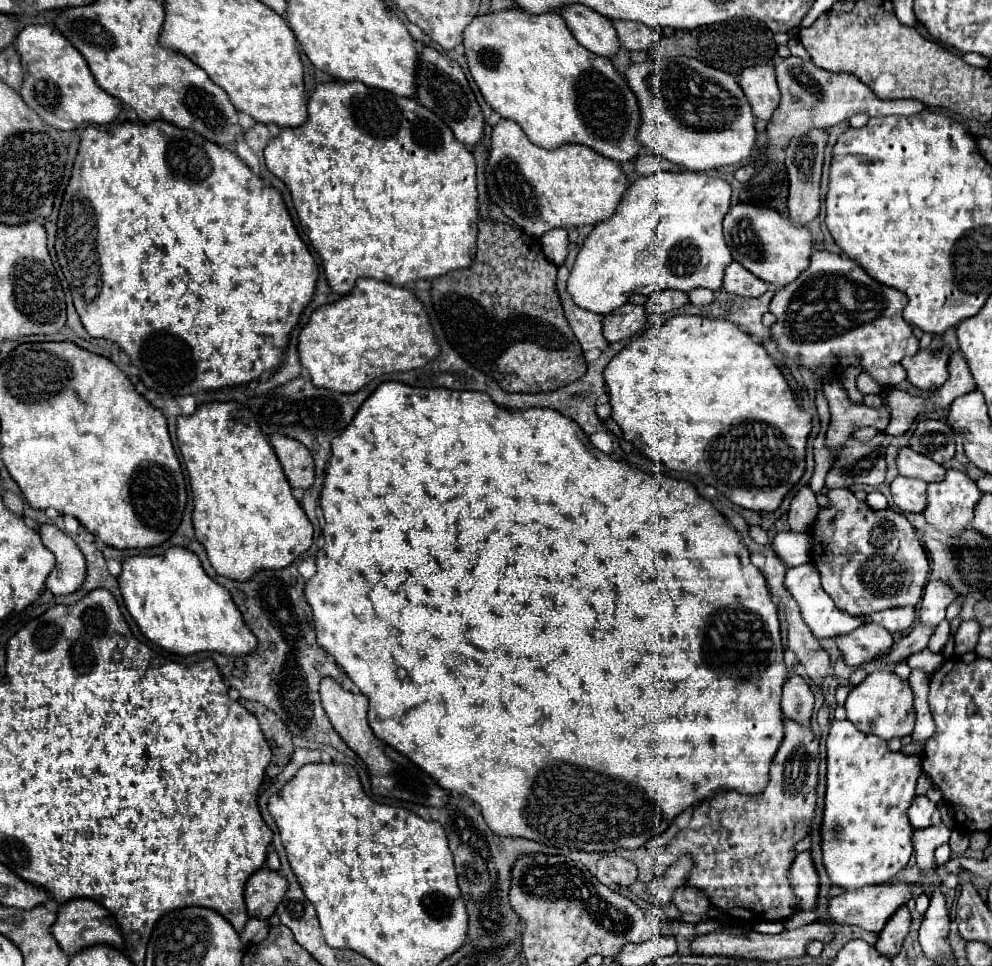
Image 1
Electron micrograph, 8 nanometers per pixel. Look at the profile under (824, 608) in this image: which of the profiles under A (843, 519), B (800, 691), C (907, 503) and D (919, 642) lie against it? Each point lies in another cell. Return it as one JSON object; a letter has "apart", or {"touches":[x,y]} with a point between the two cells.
{"A":{"touches":[830,596]},"B":"apart","C":"apart","D":"apart"}

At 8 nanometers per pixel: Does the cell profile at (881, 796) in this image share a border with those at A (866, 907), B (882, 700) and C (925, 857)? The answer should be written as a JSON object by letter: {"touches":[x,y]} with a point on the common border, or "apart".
{"A":{"touches":[870,884]},"B":{"touches":[864,732]},"C":{"touches":[912,842]}}

